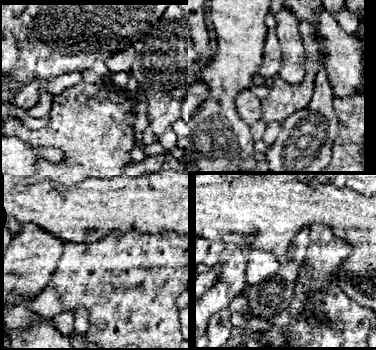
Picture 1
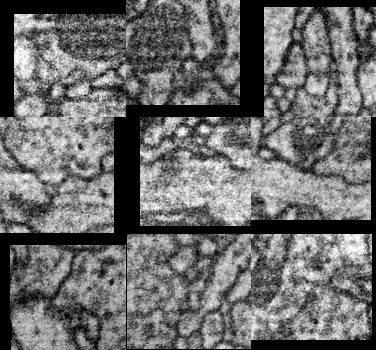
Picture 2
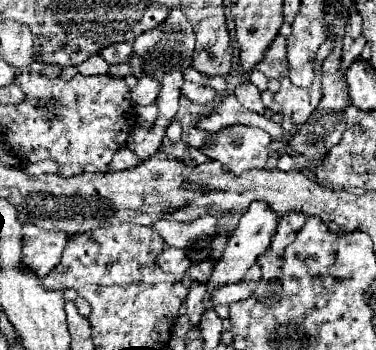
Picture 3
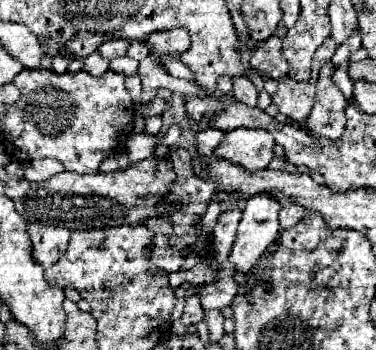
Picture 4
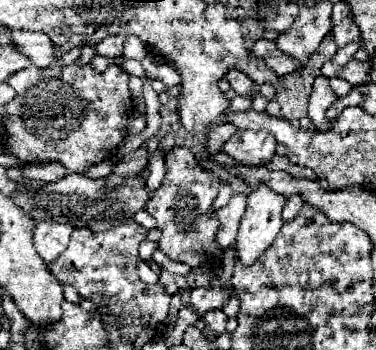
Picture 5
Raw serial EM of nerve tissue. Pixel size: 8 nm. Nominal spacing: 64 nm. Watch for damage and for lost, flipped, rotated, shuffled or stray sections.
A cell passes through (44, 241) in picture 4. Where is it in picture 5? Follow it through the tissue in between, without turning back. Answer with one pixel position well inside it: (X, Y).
(50, 239)

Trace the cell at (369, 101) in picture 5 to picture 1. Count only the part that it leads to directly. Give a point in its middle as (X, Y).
(343, 61)

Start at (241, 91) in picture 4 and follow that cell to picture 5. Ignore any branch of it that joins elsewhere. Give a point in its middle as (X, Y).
(244, 86)

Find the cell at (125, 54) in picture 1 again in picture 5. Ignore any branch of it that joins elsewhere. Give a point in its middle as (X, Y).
(112, 47)

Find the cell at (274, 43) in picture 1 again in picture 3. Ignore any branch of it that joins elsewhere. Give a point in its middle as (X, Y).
(276, 63)

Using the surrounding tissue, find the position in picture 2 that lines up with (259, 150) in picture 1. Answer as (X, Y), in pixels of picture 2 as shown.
(266, 141)

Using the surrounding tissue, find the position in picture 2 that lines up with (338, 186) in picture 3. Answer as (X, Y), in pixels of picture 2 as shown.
(332, 172)

